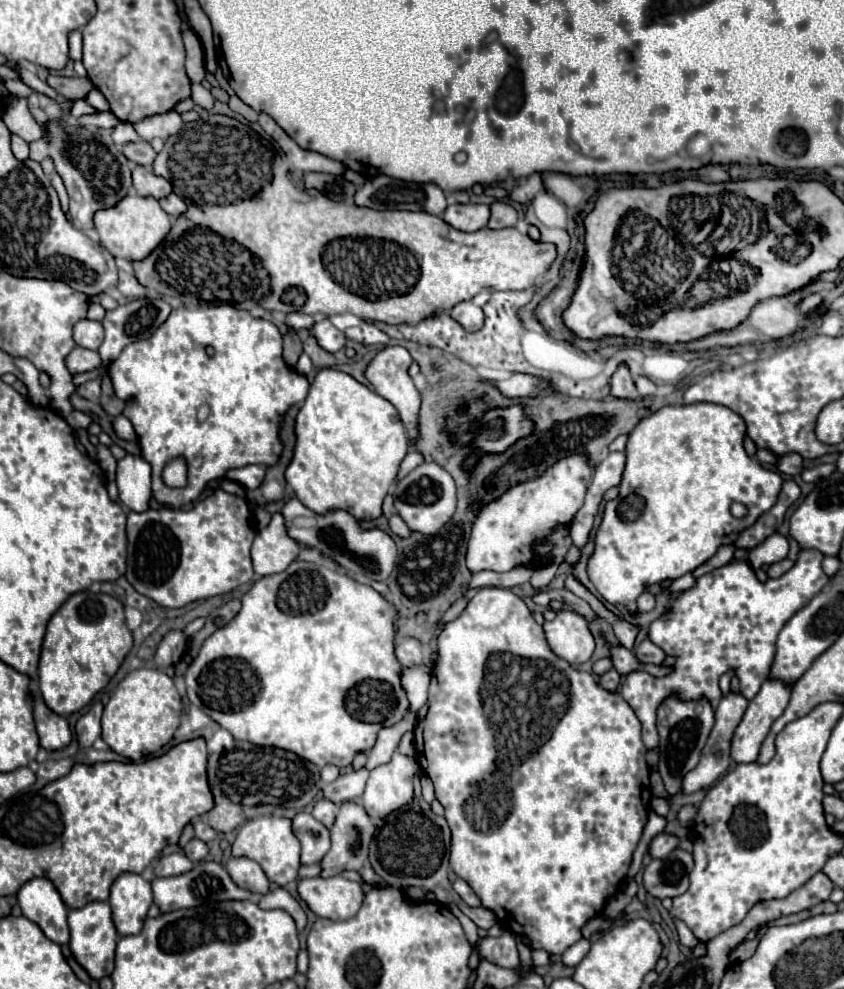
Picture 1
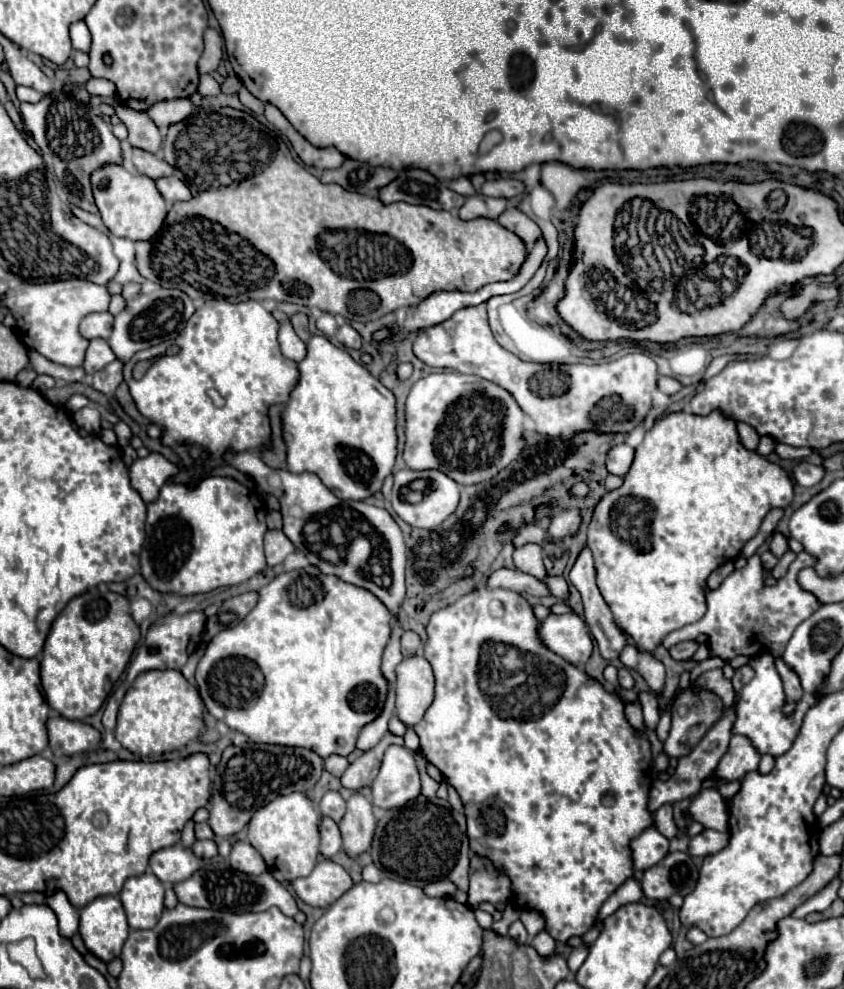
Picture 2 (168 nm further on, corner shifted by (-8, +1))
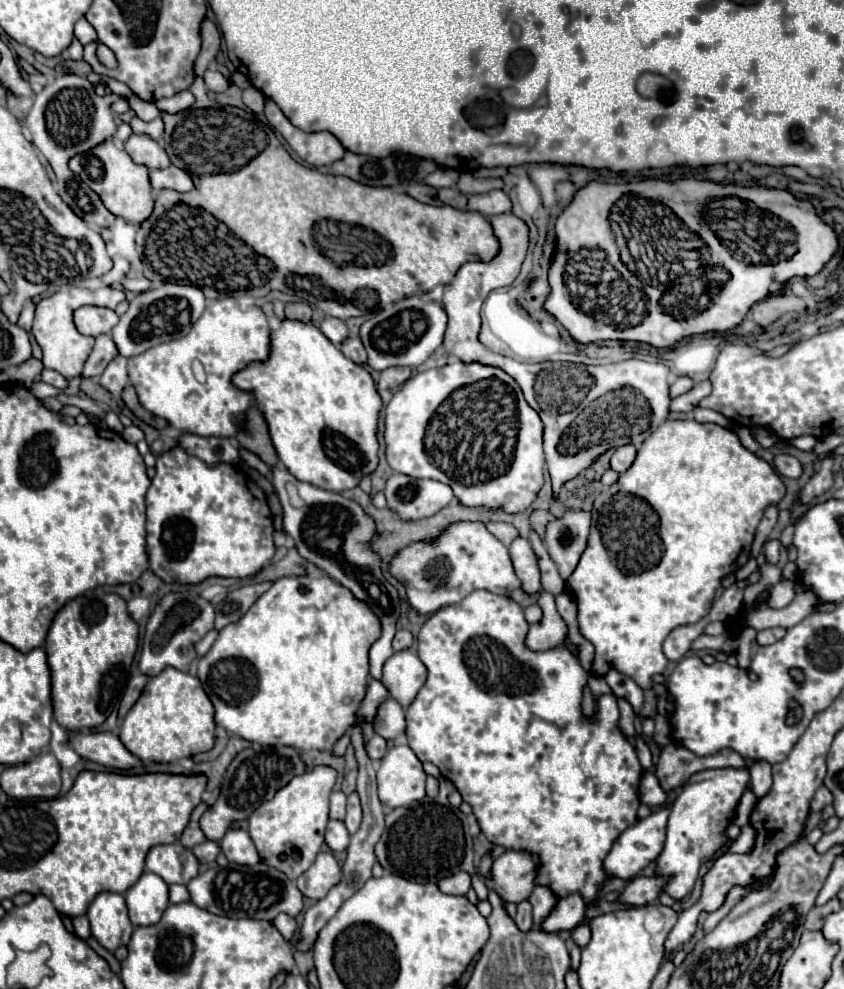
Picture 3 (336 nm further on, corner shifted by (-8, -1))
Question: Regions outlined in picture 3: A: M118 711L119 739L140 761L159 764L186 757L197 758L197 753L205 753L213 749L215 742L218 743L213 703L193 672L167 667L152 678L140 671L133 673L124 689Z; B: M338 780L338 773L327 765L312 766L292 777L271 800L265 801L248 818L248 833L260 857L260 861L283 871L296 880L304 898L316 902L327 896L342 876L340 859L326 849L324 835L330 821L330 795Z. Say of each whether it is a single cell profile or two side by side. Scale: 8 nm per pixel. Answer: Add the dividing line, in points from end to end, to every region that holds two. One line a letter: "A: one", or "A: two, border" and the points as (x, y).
A: two, border (150, 678), (137, 700), (121, 719)
B: two, border (325, 848), (310, 864), (295, 879)

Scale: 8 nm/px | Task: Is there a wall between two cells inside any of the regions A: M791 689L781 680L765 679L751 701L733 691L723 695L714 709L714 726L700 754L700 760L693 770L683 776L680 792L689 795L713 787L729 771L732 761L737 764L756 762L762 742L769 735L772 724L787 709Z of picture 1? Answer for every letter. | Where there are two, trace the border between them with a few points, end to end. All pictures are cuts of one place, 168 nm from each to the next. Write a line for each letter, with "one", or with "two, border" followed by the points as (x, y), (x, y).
A: two, border (749, 701), (730, 737), (729, 757), (731, 761)

